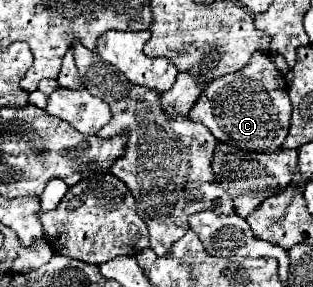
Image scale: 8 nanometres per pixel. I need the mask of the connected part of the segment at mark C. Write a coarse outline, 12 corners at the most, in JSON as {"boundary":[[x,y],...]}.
{"boundary":[[255,51],[207,83],[189,117],[217,141],[273,153],[289,133],[285,77]]}

